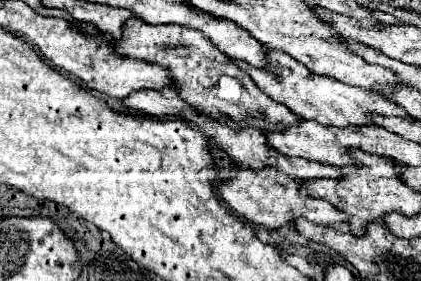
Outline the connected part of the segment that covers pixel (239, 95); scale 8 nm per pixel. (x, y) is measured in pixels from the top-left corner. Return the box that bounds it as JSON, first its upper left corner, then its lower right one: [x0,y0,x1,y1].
[115,17,301,131]

